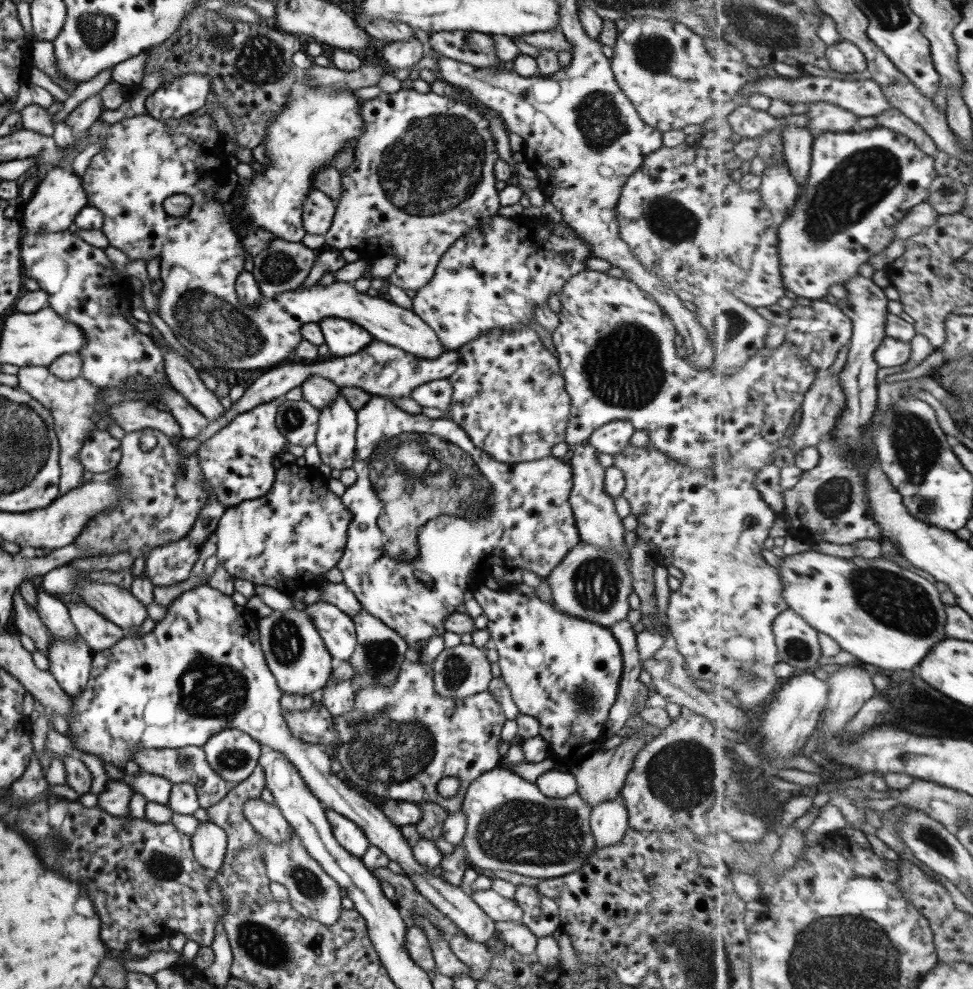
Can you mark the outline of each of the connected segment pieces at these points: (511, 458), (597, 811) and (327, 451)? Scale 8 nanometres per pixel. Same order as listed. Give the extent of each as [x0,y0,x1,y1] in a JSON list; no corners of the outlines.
[[448,325,570,464],[591,794,629,847],[315,394,357,470]]

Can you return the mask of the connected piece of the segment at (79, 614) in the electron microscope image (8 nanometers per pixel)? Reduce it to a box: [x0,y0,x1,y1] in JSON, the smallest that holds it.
[66,602,126,655]

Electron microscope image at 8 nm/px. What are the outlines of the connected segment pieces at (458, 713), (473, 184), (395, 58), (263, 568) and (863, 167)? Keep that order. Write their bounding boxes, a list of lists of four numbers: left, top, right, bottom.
[[333,659,507,815],[325,89,501,291],[382,36,424,71],[215,464,351,593],[780,127,941,299]]

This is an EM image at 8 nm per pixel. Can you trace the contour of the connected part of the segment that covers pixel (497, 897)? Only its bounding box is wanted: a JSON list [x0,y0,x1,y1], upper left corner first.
[467,888,523,923]

